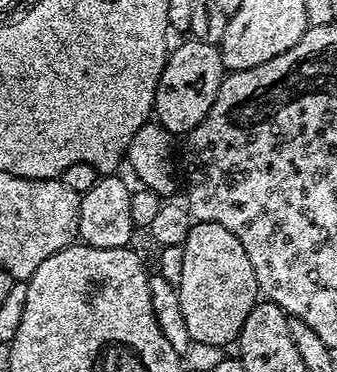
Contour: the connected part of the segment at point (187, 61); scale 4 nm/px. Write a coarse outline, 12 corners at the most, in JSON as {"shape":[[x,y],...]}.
{"shape":[[186,39],[168,53],[156,123],[187,134],[227,75],[218,45]]}

